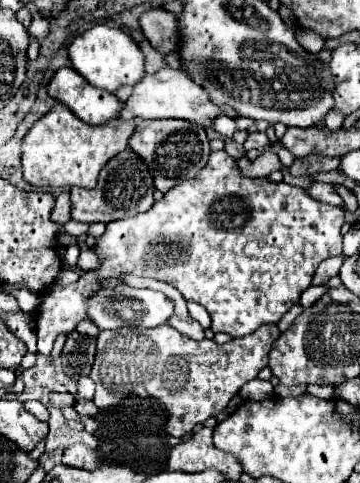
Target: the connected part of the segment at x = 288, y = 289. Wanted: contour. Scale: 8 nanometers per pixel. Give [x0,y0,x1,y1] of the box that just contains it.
[37,151,343,355]

